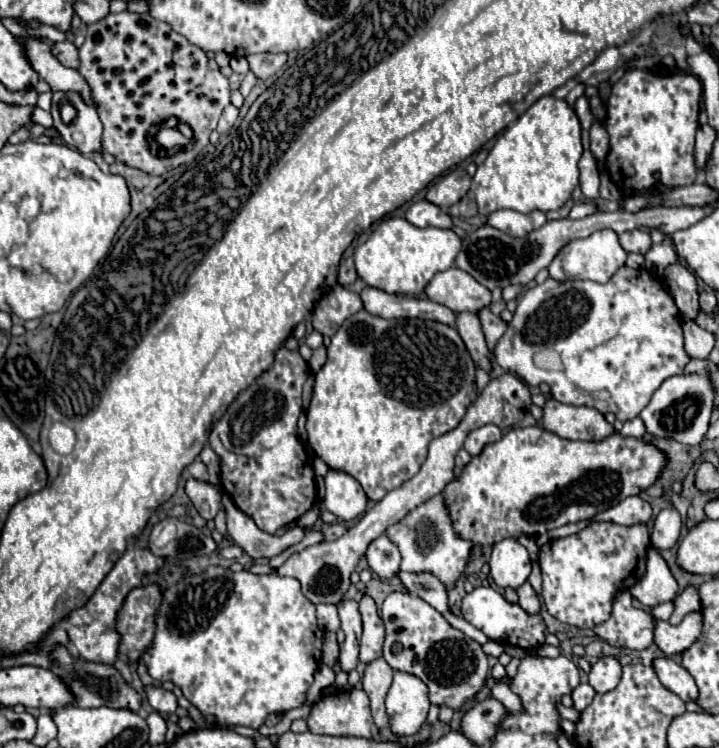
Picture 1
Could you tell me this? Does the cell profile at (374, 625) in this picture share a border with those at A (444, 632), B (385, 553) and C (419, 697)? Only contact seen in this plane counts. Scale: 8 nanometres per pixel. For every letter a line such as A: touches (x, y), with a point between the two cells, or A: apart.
A: touches (385, 635)
B: apart
C: apart

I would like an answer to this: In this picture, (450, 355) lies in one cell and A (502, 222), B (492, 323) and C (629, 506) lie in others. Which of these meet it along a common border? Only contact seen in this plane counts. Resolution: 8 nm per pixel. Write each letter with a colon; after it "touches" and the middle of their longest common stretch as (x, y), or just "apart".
A: apart
B: apart
C: apart

